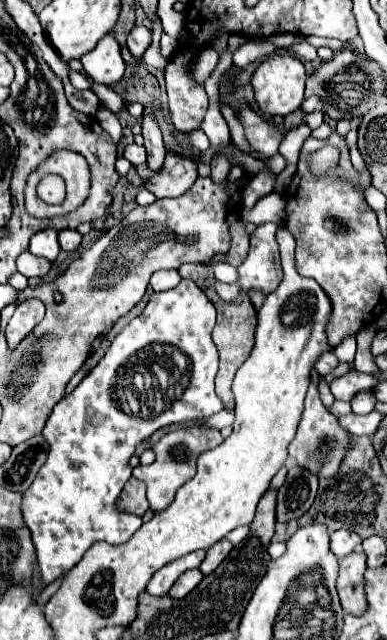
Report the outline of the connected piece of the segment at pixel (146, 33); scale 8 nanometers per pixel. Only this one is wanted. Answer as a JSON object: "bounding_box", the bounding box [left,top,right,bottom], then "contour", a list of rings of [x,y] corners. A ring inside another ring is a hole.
{"bounding_box":[128,26,152,62],"contour":[[[134,26],[132,32],[128,34],[128,48],[130,48],[132,56],[136,58],[136,62],[142,60],[146,48],[150,46],[150,38],[152,38],[152,34],[146,26]]]}

